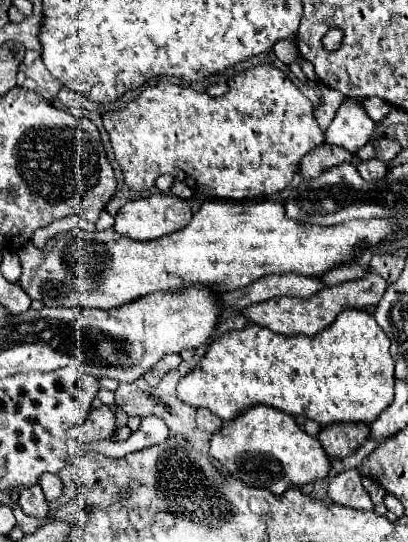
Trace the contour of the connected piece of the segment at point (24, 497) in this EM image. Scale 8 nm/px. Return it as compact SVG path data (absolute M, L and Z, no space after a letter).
M35 484L33 488L19 488L19 506L27 516L41 518L43 522L53 520L53 516L49 516L49 506L39 484Z

